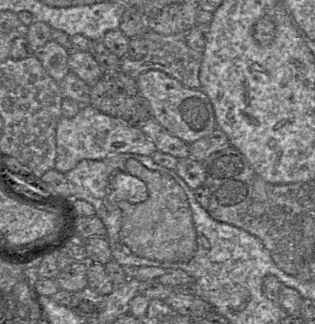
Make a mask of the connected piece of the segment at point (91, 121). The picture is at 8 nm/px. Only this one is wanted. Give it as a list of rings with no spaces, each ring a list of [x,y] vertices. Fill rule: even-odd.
[[[90,104],[82,105],[72,118],[61,117],[56,128],[56,159],[54,169],[66,174],[82,160],[102,160],[113,154],[132,153],[152,156],[155,144],[146,137],[141,128],[131,126],[117,118],[106,115]]]

